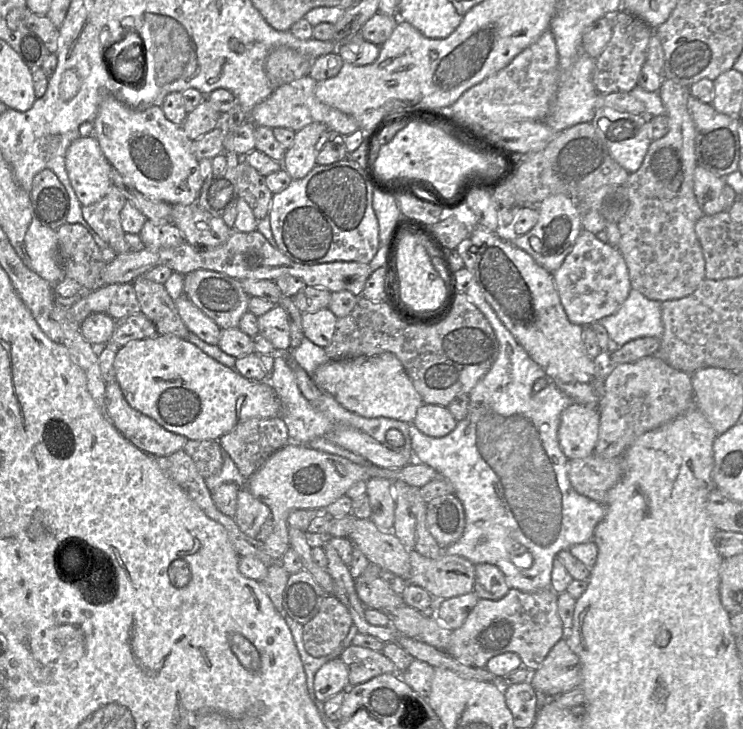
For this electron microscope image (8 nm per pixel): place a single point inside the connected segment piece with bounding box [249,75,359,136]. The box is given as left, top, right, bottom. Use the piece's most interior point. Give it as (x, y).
(294, 105)

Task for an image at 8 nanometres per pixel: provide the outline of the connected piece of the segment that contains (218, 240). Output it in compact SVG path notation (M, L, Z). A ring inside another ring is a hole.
M192 205L172 206L171 223L182 233L184 242L196 249L212 249L227 241L231 230L222 217Z

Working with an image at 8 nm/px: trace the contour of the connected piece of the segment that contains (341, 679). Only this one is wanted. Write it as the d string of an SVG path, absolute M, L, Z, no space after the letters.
M339 658L325 663L314 677L314 695L321 702L325 702L335 694L347 690L349 686L348 667Z

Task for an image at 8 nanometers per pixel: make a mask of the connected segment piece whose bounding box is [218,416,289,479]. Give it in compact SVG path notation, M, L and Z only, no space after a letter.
M281 417L251 418L218 439L219 445L248 479L275 451L288 441Z

